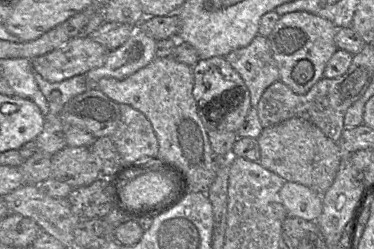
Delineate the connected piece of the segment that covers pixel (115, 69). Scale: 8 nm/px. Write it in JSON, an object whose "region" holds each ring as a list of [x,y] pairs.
{"region":[[[136,29],[124,44],[108,53],[102,66],[85,74],[90,86],[102,78],[124,79],[145,67],[156,57],[155,44],[144,30]]]}

